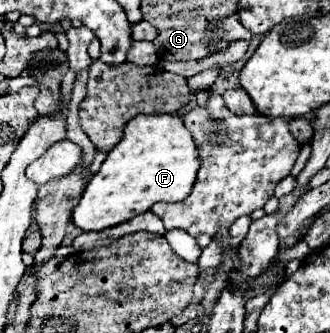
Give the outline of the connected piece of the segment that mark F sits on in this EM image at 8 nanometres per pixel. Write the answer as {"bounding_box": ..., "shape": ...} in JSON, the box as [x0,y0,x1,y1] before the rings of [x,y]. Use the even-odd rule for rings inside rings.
{"bounding_box":[73,115,199,231],"shape":[[[137,115],[125,125],[123,139],[109,151],[99,173],[89,179],[79,205],[73,209],[73,223],[81,231],[103,231],[129,221],[135,215],[147,213],[155,203],[177,203],[183,201],[195,183],[199,169],[199,153],[195,153],[195,143],[183,119],[179,115]]]}

